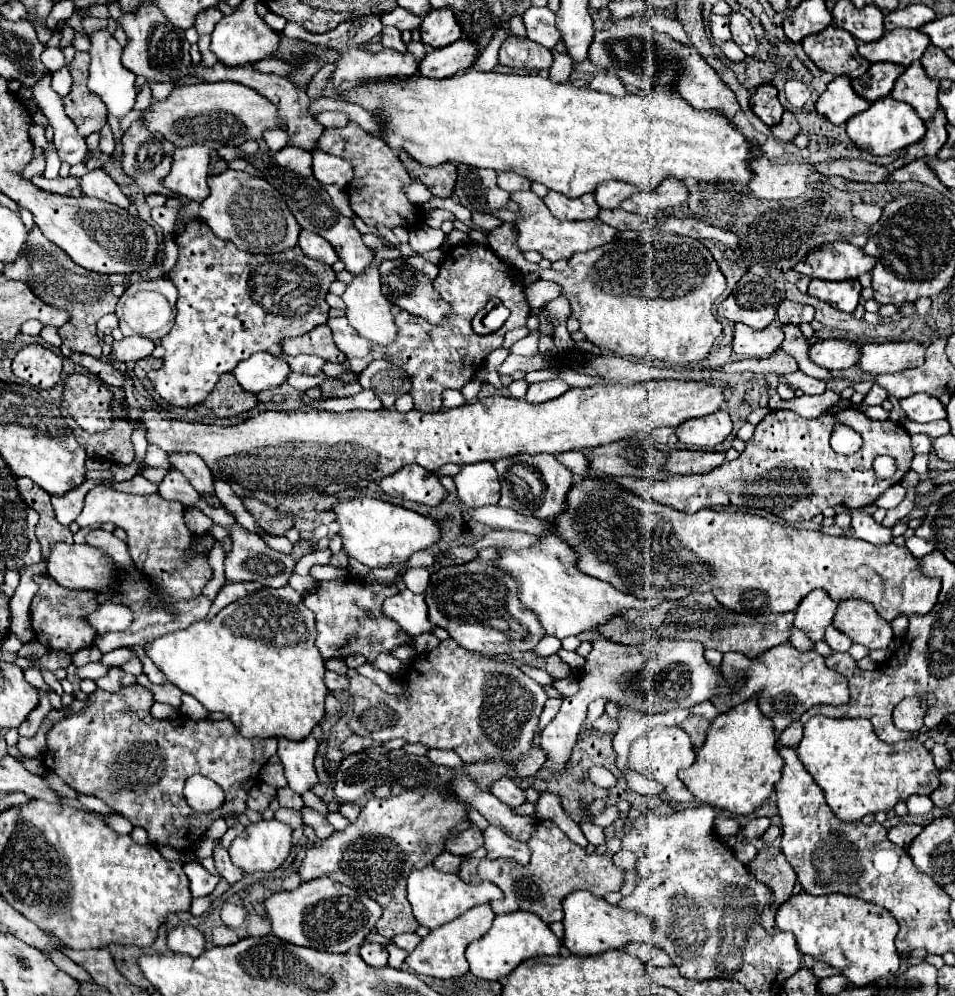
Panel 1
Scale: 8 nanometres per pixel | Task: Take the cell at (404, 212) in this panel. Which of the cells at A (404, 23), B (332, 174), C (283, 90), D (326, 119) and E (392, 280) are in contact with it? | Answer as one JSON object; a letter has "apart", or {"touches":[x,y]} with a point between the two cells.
{"A":"apart","B":{"touches":[345,158]},"C":{"touches":[319,137]},"D":{"touches":[338,126]},"E":"apart"}

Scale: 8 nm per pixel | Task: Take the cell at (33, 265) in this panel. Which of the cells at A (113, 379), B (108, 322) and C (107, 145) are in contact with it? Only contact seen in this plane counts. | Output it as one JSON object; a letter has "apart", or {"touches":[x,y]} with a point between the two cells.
{"A":{"touches":[88,354]},"B":{"touches":[98,321]},"C":"apart"}

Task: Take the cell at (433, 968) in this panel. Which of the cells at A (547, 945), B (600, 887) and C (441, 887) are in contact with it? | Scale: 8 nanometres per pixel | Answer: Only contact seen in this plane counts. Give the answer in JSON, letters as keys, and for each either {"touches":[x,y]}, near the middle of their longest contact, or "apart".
{"A":{"touches":[475,940]},"B":{"touches":[492,910]},"C":{"touches":[461,915]}}

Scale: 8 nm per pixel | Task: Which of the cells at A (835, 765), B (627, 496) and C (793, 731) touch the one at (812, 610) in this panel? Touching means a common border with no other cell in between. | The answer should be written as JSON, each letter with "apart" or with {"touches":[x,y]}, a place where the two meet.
{"A":"apart","B":{"touches":[812,590]},"C":"apart"}

